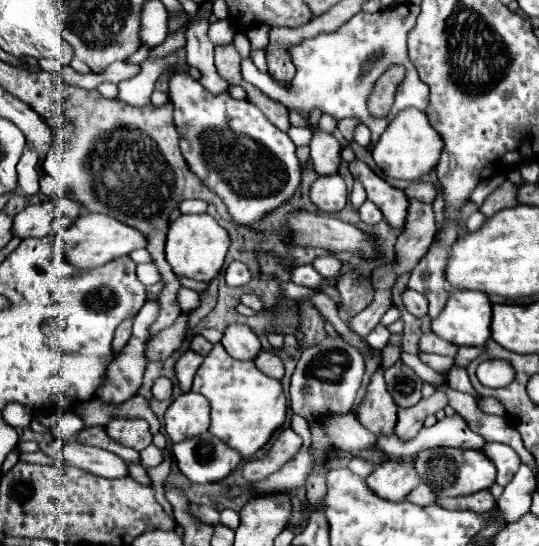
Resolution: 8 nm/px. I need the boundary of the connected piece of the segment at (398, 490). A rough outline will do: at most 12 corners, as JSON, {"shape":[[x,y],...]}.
{"shape":[[415,458],[387,460],[367,478],[385,500],[421,484]]}

